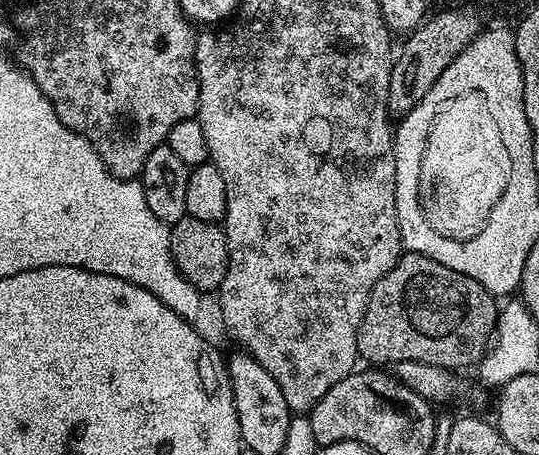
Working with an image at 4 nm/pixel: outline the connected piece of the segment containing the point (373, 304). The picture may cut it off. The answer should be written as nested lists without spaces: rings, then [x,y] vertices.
[[[404,252],[397,264],[375,284],[369,295],[367,310],[361,319],[357,335],[359,357],[372,361],[375,364],[372,366],[375,367],[394,367],[398,361],[442,365],[452,371],[460,371],[466,365],[475,367],[491,348],[499,311],[496,298],[488,289],[481,287],[477,279],[469,279],[469,275],[461,275],[449,267],[441,267],[441,263],[425,259],[425,255]]]

